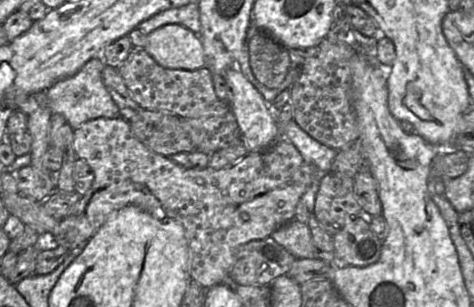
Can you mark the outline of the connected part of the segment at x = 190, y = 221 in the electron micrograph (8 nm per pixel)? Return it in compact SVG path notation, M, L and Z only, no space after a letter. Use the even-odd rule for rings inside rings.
M96 118L83 123L74 131L74 149L95 173L91 188L82 195L72 214L60 221L61 233L55 237L58 245L69 250L88 242L106 222L110 214L126 206L136 206L159 221L177 221L185 231L189 251L189 269L193 280L207 290L221 284L234 264L240 246L272 236L278 228L295 219L295 211L303 194L326 174L304 160L297 148L285 138L279 138L270 148L249 152L231 167L187 169L171 158L148 149L136 138L130 123L118 118Z

